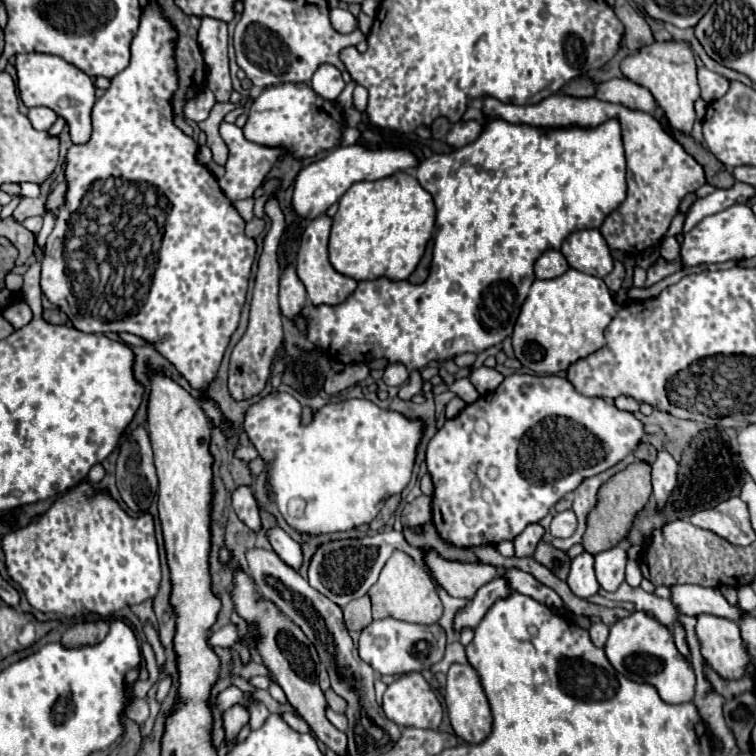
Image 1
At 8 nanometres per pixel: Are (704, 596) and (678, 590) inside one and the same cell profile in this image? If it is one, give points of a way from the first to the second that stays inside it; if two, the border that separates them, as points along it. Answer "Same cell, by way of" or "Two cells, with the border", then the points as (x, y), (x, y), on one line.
Same cell, by way of (691, 594)

